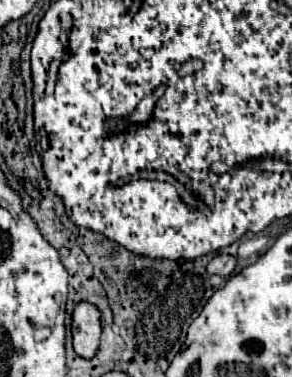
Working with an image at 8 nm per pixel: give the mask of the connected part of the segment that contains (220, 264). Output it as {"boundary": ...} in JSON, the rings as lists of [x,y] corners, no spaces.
{"boundary":[[[216,255],[216,257],[208,263],[206,271],[208,271],[208,273],[222,275],[222,277],[228,277],[228,275],[234,271],[234,267],[236,267],[236,259],[234,259],[232,255]]]}

